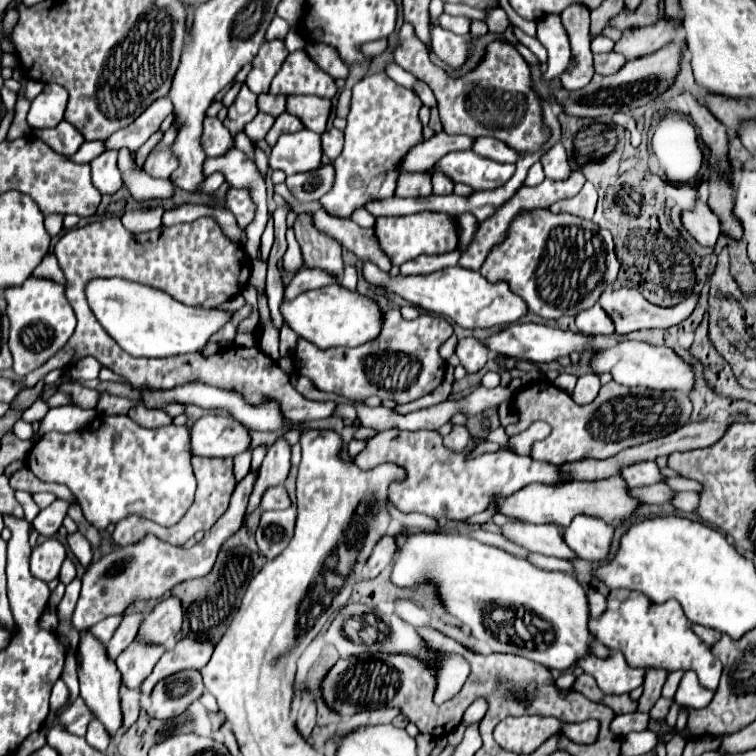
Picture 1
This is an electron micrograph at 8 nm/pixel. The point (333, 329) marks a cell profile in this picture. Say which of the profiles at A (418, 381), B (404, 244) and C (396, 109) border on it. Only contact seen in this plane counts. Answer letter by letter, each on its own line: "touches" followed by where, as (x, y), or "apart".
A: touches (344, 346)
B: apart
C: apart

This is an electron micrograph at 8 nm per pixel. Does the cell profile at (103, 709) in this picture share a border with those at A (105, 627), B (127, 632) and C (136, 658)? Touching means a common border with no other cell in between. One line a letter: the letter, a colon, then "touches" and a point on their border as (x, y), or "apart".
A: touches (96, 638)
B: touches (107, 654)
C: touches (119, 671)

